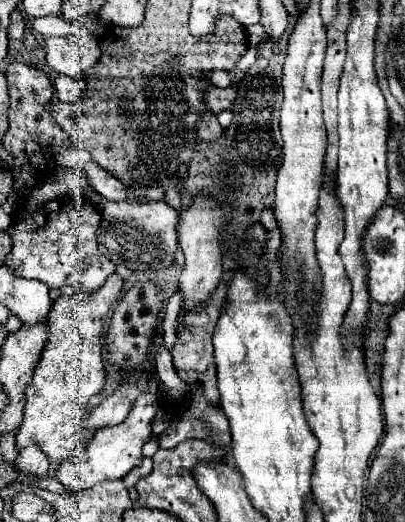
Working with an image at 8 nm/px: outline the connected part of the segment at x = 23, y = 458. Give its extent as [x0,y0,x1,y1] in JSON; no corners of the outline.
[16,446,50,478]

